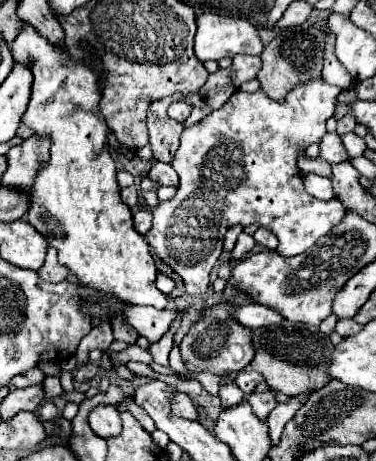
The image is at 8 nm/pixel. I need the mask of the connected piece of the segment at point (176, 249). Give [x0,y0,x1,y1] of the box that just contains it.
[145,78,347,296]

